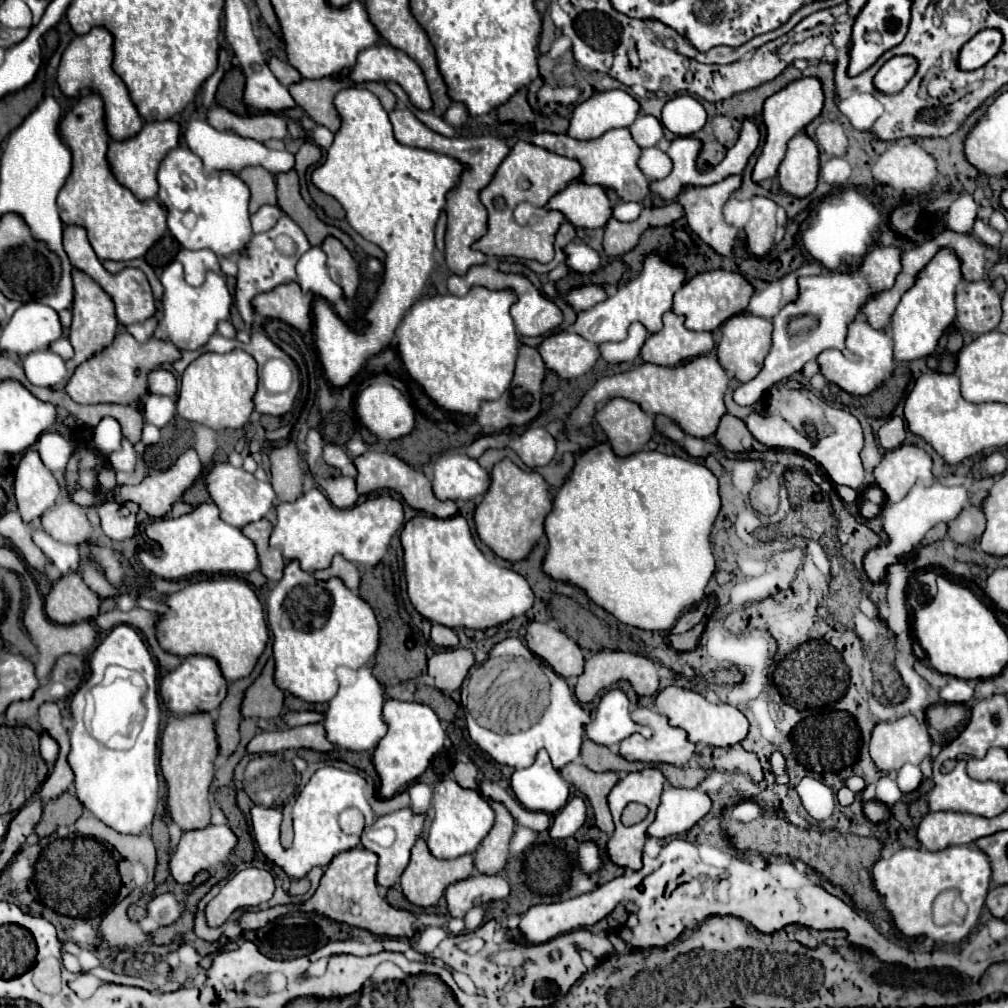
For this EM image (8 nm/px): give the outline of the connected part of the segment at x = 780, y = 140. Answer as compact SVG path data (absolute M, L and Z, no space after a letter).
M801 78L791 82L787 88L779 90L777 94L773 94L765 106L763 106L763 122L767 126L767 140L763 144L761 156L755 164L753 170L753 180L761 182L765 178L773 178L777 174L777 168L781 164L781 160L785 158L785 150L787 150L787 142L799 132L803 130L811 120L815 120L821 110L823 110L823 102L825 102L825 94L823 94L823 86L821 80L817 78Z

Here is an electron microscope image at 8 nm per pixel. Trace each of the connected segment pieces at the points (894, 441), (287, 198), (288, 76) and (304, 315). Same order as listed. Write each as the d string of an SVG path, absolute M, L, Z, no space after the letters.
M893 416L889 422L885 422L879 430L879 442L885 450L893 450L901 446L905 440L905 420L899 416Z
M289 170L275 178L277 178L277 198L279 198L281 210L301 226L301 230L307 234L311 246L321 246L321 242L327 236L335 236L347 246L349 252L355 250L355 242L351 240L349 234L345 234L343 230L339 230L335 226L323 224L319 220L319 216L315 214L315 210L311 210L307 206L307 202L303 200L303 196L299 192L299 178L297 178L295 170Z
M269 58L269 68L279 78L279 82L285 84L285 86L289 86L291 82L299 82L301 80L299 72L293 66L289 66L289 64L285 64L285 62L277 60L277 58Z
M281 284L279 288L259 294L253 300L255 312L265 316L265 318L277 318L287 322L289 326L307 332L313 326L311 320L311 306L313 306L313 296L303 294L299 284Z

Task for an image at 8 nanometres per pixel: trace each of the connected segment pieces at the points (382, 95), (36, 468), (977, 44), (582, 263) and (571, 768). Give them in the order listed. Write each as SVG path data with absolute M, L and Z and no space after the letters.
M365 82L363 86L381 100L381 106L383 106L387 112L391 112L391 110L395 108L395 102L397 102L397 100L395 100L395 94L393 94L383 82Z
M27 450L14 476L14 496L17 498L23 522L37 520L51 508L59 496L59 482L53 472L41 462L37 450Z
M987 28L983 32L977 32L963 48L959 54L959 66L963 70L975 70L987 64L1001 48L1003 44L1003 34L995 28Z
M571 242L567 244L565 252L567 252L567 266L575 272L591 274L601 264L601 252L597 252L585 242Z
M571 762L565 768L561 768L561 776L589 798L595 812L597 826L611 836L611 832L615 832L615 824L607 806L607 796L611 788L619 782L619 776L615 772L597 774L579 762Z

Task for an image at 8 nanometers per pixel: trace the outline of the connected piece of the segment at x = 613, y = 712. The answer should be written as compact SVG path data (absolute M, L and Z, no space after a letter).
M609 690L597 706L597 716L585 726L585 734L595 744L617 746L627 736L639 732L639 724L631 720L629 698L621 690Z

